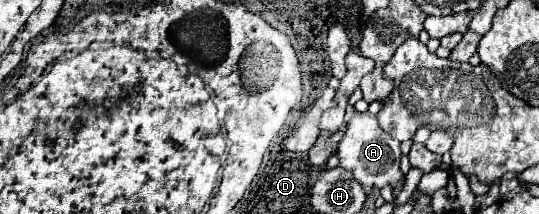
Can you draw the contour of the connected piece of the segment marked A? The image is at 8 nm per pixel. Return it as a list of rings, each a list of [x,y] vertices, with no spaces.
[[[355,112],[347,124],[347,132],[343,136],[343,140],[339,142],[337,148],[337,156],[339,156],[339,166],[353,172],[355,180],[359,180],[359,184],[363,188],[383,188],[383,186],[393,186],[397,188],[405,176],[399,168],[399,158],[401,158],[401,150],[399,150],[399,142],[391,136],[387,136],[387,132],[383,132],[383,128],[379,128],[377,116],[369,114],[369,112]]]

